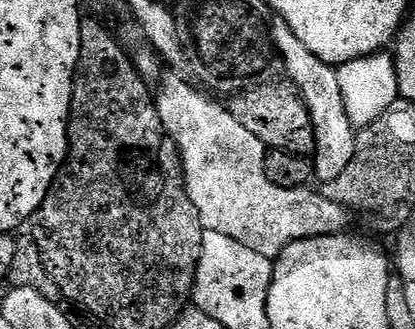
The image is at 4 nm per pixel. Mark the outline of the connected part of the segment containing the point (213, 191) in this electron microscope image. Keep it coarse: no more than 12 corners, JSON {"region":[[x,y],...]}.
{"region":[[179,75],[155,93],[205,229],[275,258],[345,231],[264,143]]}

